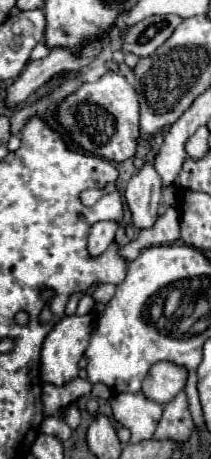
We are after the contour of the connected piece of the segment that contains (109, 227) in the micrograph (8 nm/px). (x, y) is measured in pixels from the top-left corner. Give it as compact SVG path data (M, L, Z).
M98 222L96 226L92 226L88 236L88 254L92 258L100 256L114 242L116 228L118 228L116 222Z

